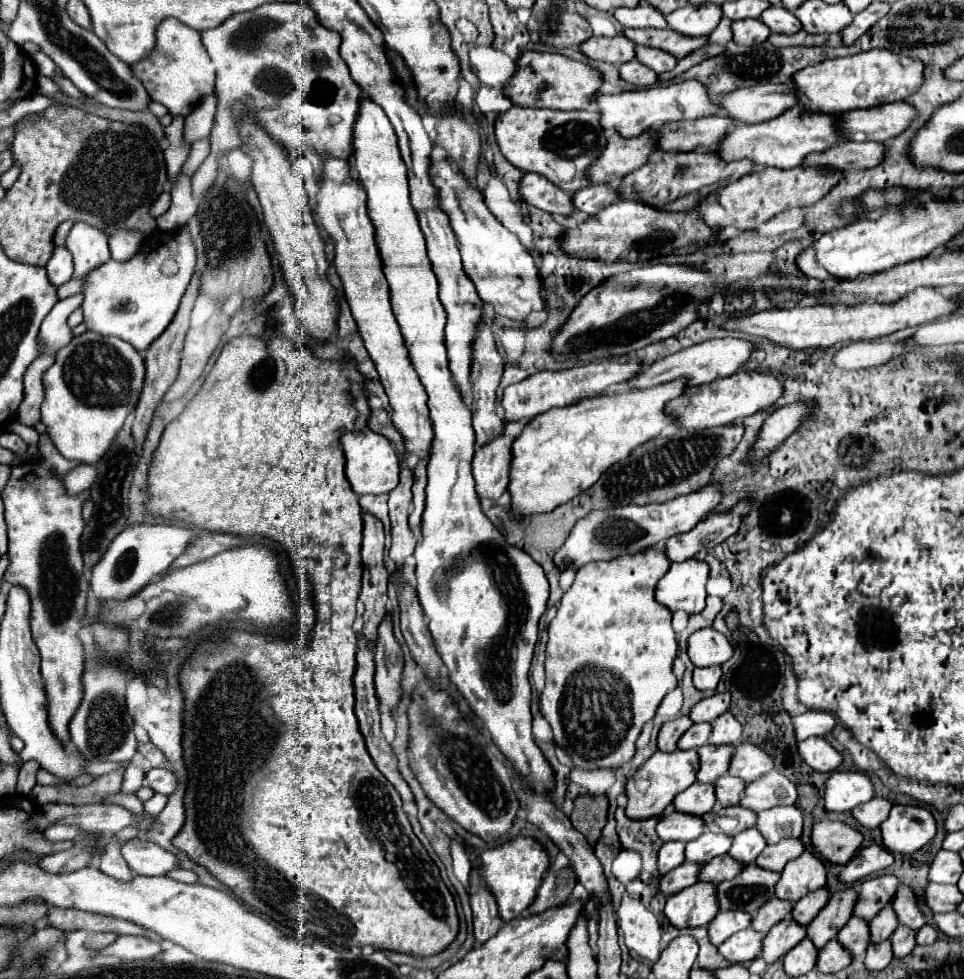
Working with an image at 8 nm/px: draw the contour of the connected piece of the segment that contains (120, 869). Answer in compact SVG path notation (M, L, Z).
M128 827L117 834L105 846L103 854L99 856L99 870L105 872L107 876L119 878L119 880L131 880L133 872L127 868L127 862L121 856L121 846L138 836L138 830L135 827Z

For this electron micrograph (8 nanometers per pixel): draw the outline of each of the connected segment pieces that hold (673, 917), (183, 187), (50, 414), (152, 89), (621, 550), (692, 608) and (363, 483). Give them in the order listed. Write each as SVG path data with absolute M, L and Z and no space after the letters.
M697 882L667 898L665 916L675 928L707 926L719 912L717 884Z
M179 172L169 182L169 192L171 192L171 206L165 214L157 218L157 226L163 232L181 228L197 212L197 202L191 192L191 176Z
M85 332L59 352L55 364L43 376L45 400L41 404L41 420L55 448L67 460L97 464L137 408L145 382L143 356L119 338Z
M163 20L155 36L155 48L143 60L131 64L131 72L145 86L151 100L163 104L171 116L187 116L203 96L215 92L215 66L201 44L199 32L179 24L179 20Z
M709 484L691 494L679 496L675 500L667 500L663 504L647 504L647 506L627 504L627 506L611 508L611 510L591 512L591 516L575 524L567 542L557 550L555 562L559 566L581 568L589 562L611 560L621 554L641 552L647 546L655 546L669 540L671 536L689 532L699 520L703 520L711 510L719 506L721 498L723 498L723 488L719 484Z
M689 558L685 562L675 562L657 582L655 598L671 612L701 612L705 608L705 584L709 580L709 572L711 570L705 560Z
M363 428L357 432L345 432L341 436L341 444L345 450L345 474L351 482L355 494L383 494L391 492L399 484L399 458L393 450L391 440L373 432L371 428Z

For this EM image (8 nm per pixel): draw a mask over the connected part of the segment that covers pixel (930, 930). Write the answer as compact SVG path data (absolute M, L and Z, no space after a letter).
M927 924L921 930L917 930L917 944L933 944L937 940L937 930L935 926Z

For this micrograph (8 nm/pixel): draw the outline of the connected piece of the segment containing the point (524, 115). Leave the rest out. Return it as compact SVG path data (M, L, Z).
M515 106L503 112L495 122L495 134L503 156L521 172L537 172L547 176L553 184L563 188L567 194L591 184L587 170L603 154L607 138L599 124L601 114L593 110L577 112L555 112L545 108L521 108Z

